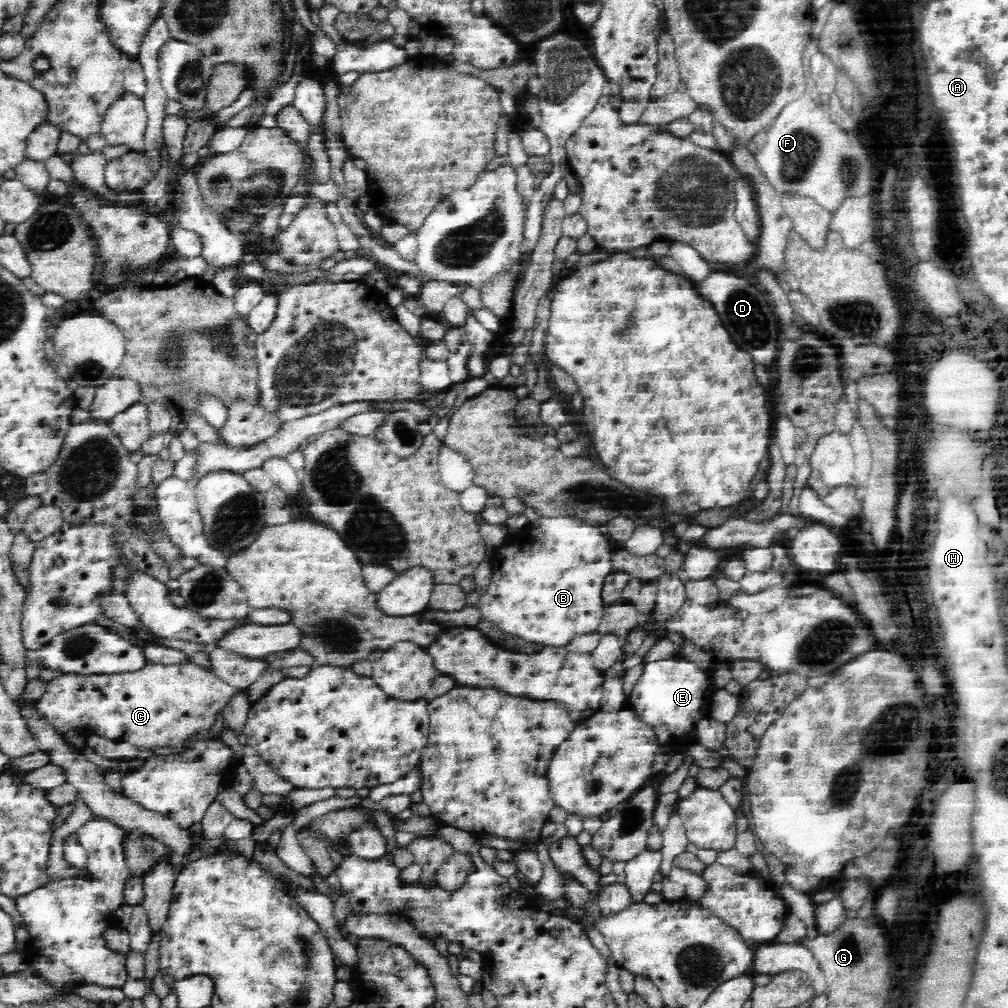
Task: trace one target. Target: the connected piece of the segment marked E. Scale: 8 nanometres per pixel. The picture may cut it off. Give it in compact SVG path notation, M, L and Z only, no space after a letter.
M667 657L645 664L631 694L627 707L645 726L651 728L659 748L667 748L676 755L685 755L696 743L694 732L700 720L711 718L712 696L719 690L711 670L699 668L685 657Z

